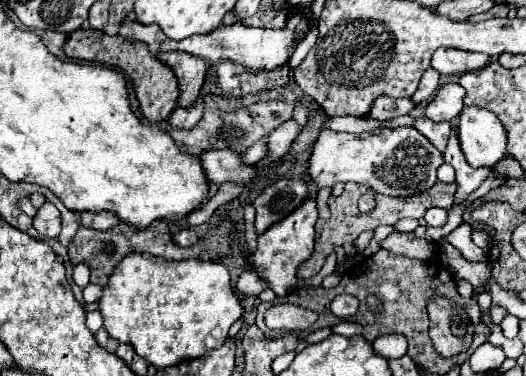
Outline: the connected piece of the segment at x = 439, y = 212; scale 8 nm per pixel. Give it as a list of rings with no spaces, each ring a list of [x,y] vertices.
[[[432,207],[432,209],[426,211],[424,219],[426,219],[426,223],[432,225],[432,227],[442,227],[442,225],[446,225],[448,211],[446,211],[446,209],[440,209],[440,207]]]

